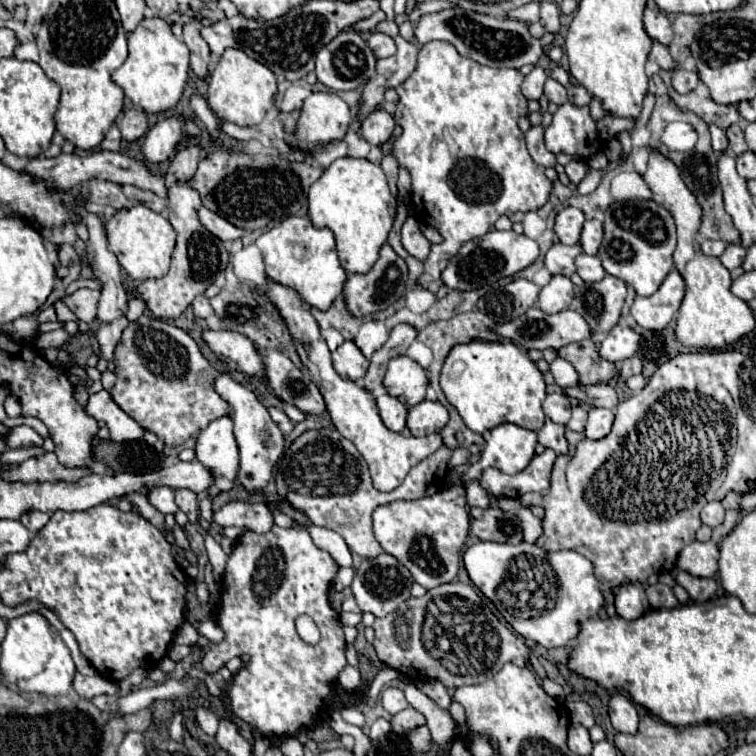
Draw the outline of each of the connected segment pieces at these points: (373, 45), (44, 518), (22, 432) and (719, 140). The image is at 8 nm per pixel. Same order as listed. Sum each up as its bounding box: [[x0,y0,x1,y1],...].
[[368,32,396,58],[20,512,50,534],[8,426,42,448],[710,126,728,154]]

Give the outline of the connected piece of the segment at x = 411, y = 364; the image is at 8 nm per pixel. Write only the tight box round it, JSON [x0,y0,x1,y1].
[384,356,428,408]

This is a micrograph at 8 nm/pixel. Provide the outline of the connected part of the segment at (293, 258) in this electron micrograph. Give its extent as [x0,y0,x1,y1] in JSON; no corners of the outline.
[256,216,348,310]

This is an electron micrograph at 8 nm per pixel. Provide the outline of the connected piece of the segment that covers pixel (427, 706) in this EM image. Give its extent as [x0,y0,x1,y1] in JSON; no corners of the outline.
[404,686,454,748]

